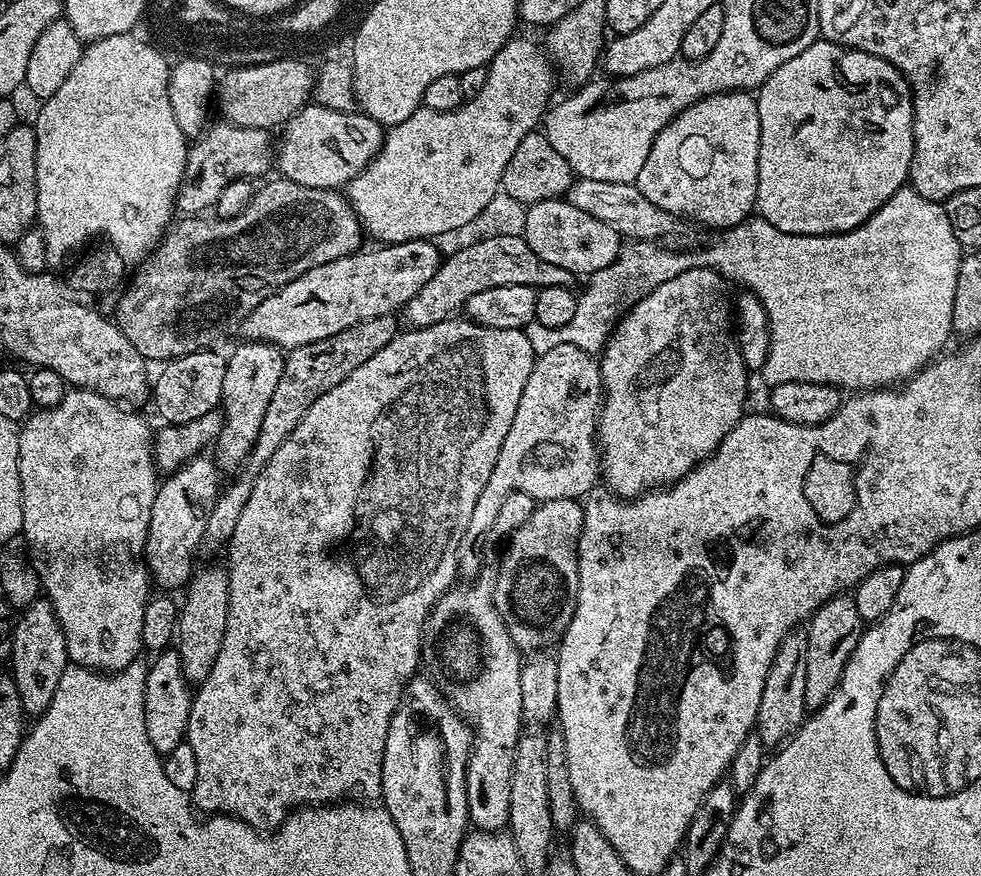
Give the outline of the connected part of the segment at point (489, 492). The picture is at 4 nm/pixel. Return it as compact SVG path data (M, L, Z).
M554 346L554 350L537 356L530 378L526 378L522 398L518 398L514 422L510 422L502 450L498 450L498 462L494 462L494 471L486 486L482 486L470 522L466 522L462 542L458 542L456 567L461 577L479 577L476 575L484 564L488 531L496 528L498 510L502 510L502 502L510 494L530 494L538 502L580 500L597 487L602 469L596 421L600 418L603 395L600 365L593 353L578 350L578 346Z

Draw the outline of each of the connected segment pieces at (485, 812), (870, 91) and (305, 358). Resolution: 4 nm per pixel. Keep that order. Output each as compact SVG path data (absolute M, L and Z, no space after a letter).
M480 582L460 583L449 588L428 615L422 637L422 664L425 669L428 667L427 675L440 689L440 695L456 709L457 713L469 721L476 720L476 724L471 725L472 752L468 756L466 770L468 819L473 829L481 832L498 832L508 823L510 774L514 770L514 750L518 746L524 720L520 685L522 653L514 646L498 614L496 604L492 601L492 588L489 585L476 584Z
M821 38L806 46L802 54L790 58L790 62L782 62L782 66L778 66L778 70L774 70L774 74L770 74L770 78L760 85L755 97L758 123L762 126L762 138L758 142L758 194L755 211L759 219L770 222L770 226L786 234L803 236L836 236L840 232L849 232L862 226L862 222L870 219L898 189L909 183L908 171L914 158L912 88L903 74L882 58L859 52L856 48L844 48L841 44Z
M395 315L370 318L366 322L358 322L358 326L350 326L350 330L342 330L342 334L334 334L330 338L322 338L322 342L310 342L306 346L298 346L291 349L284 357L284 369L282 379L278 387L274 389L274 398L270 398L270 406L266 415L262 417L262 430L258 430L258 438L252 447L252 453L244 461L244 466L239 474L231 477L232 485L225 487L214 502L214 510L210 510L210 518L204 520L204 529L200 544L208 552L223 553L227 549L230 538L234 534L234 526L246 507L246 501L250 499L250 490L254 490L254 482L259 472L274 458L274 450L290 438L290 434L302 422L306 410L326 394L326 390L334 390L338 382L342 382L362 362L374 358L386 342L396 337L398 325Z

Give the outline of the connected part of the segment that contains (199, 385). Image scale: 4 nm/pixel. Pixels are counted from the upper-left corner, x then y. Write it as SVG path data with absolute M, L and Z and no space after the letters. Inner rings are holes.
M205 350L179 356L177 360L167 361L160 373L155 373L150 388L151 403L156 403L156 412L164 419L165 425L189 424L202 414L210 414L220 408L222 382L226 379L226 360L216 350Z

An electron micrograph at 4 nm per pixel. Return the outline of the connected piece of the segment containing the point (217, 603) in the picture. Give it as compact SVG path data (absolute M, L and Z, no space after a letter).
M223 567L204 568L201 572L199 569L188 581L184 594L184 604L182 600L178 608L178 639L174 648L180 653L182 670L189 685L199 686L210 678L218 650L222 650L222 638L226 638L226 618L230 610L227 571Z

